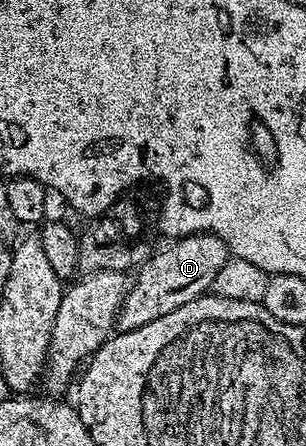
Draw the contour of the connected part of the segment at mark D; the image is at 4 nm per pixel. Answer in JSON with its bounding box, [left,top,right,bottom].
[115,235,231,332]

